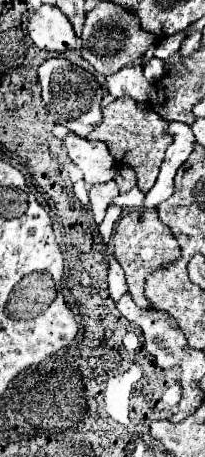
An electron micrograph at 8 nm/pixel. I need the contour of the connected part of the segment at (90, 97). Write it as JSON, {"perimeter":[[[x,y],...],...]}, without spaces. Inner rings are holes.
{"perimeter":[[[48,59],[38,67],[38,81],[46,109],[54,115],[56,123],[68,127],[80,137],[86,137],[102,123],[102,87],[90,71],[66,59]]]}

